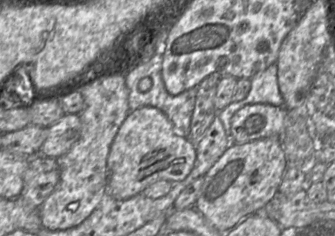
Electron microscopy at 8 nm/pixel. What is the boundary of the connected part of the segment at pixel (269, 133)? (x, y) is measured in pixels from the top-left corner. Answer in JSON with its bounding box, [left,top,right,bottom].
[219,100,288,144]

